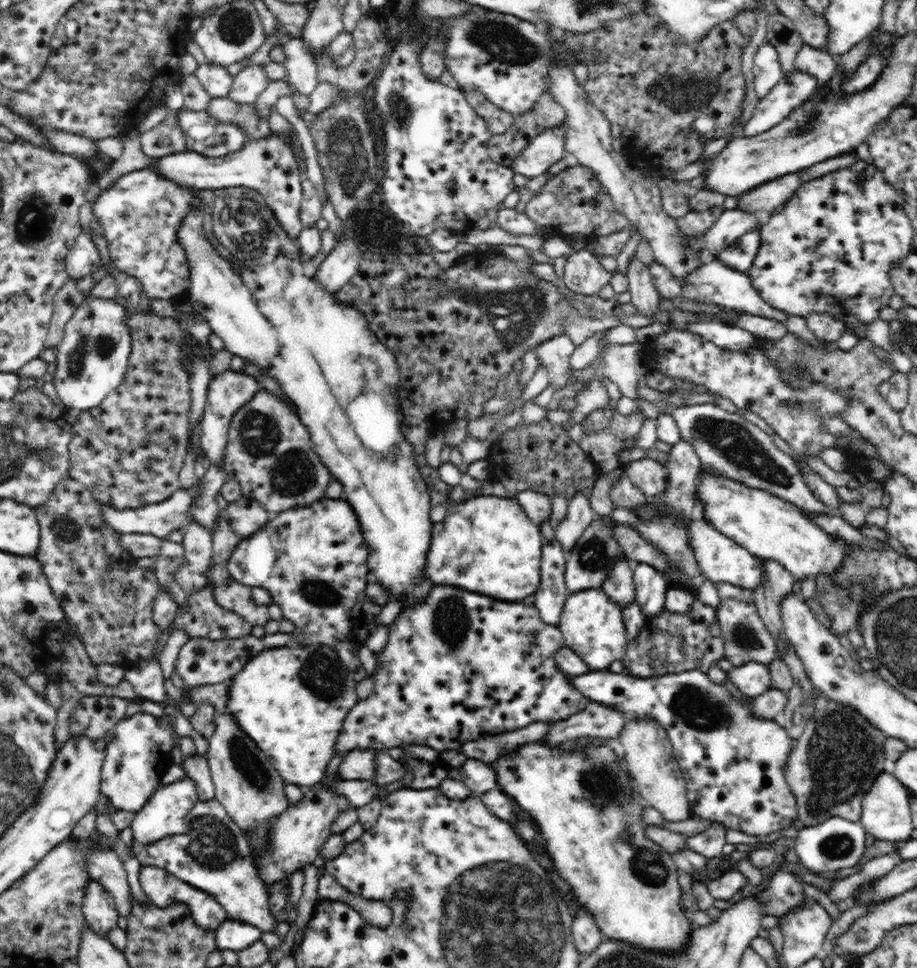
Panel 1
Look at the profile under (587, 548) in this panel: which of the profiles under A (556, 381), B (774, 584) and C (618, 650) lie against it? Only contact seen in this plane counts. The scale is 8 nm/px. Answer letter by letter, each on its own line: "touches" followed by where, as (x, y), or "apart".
A: apart
B: apart
C: touches (585, 589)

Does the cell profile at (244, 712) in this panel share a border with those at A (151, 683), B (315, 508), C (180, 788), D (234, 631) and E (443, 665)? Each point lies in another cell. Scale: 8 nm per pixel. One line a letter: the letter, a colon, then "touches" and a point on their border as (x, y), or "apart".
A: apart
B: touches (313, 642)
C: apart
D: apart
E: touches (342, 725)

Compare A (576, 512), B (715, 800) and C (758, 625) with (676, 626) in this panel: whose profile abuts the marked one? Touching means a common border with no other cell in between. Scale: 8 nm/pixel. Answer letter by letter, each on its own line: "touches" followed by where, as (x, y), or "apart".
A: apart
B: touches (664, 675)
C: touches (720, 632)

